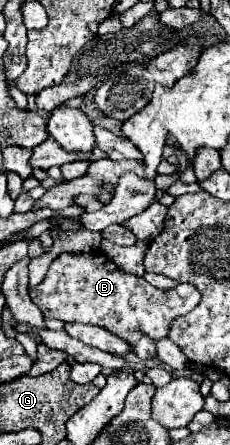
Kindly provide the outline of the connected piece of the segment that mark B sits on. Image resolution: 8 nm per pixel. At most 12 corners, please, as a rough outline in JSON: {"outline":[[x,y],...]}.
{"outline":[[101,250],[57,256],[29,296],[45,318],[107,328],[141,360],[195,308]]}

